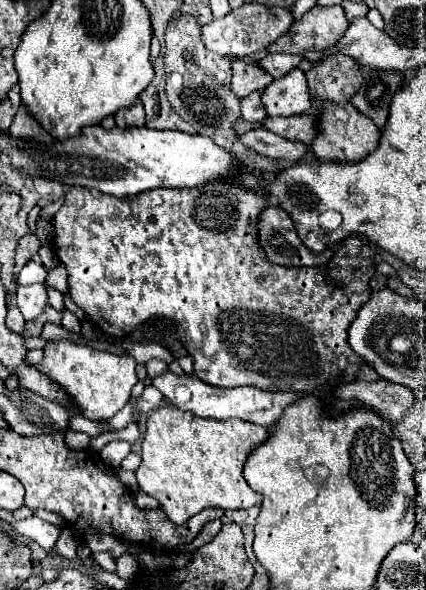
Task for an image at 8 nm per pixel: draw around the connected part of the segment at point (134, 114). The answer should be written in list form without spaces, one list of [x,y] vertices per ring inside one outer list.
[[[135,102],[131,108],[119,110],[115,114],[115,120],[117,120],[117,128],[141,128],[141,126],[145,126],[143,104]]]

